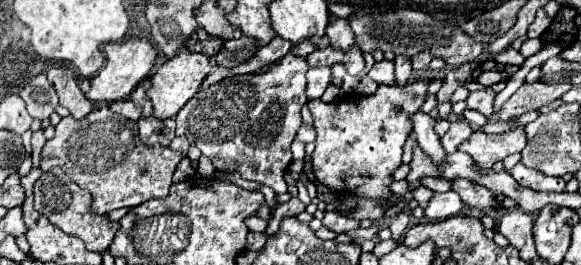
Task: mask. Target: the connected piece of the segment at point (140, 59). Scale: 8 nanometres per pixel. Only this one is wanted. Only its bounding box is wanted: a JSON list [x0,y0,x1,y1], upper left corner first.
[85,40,157,102]

